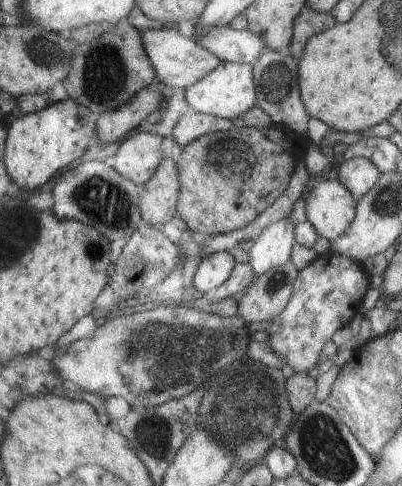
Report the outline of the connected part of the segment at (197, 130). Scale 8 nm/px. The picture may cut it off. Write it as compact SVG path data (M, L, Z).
M189 111L179 118L172 129L172 139L181 148L205 134L229 129L234 123L227 118Z

